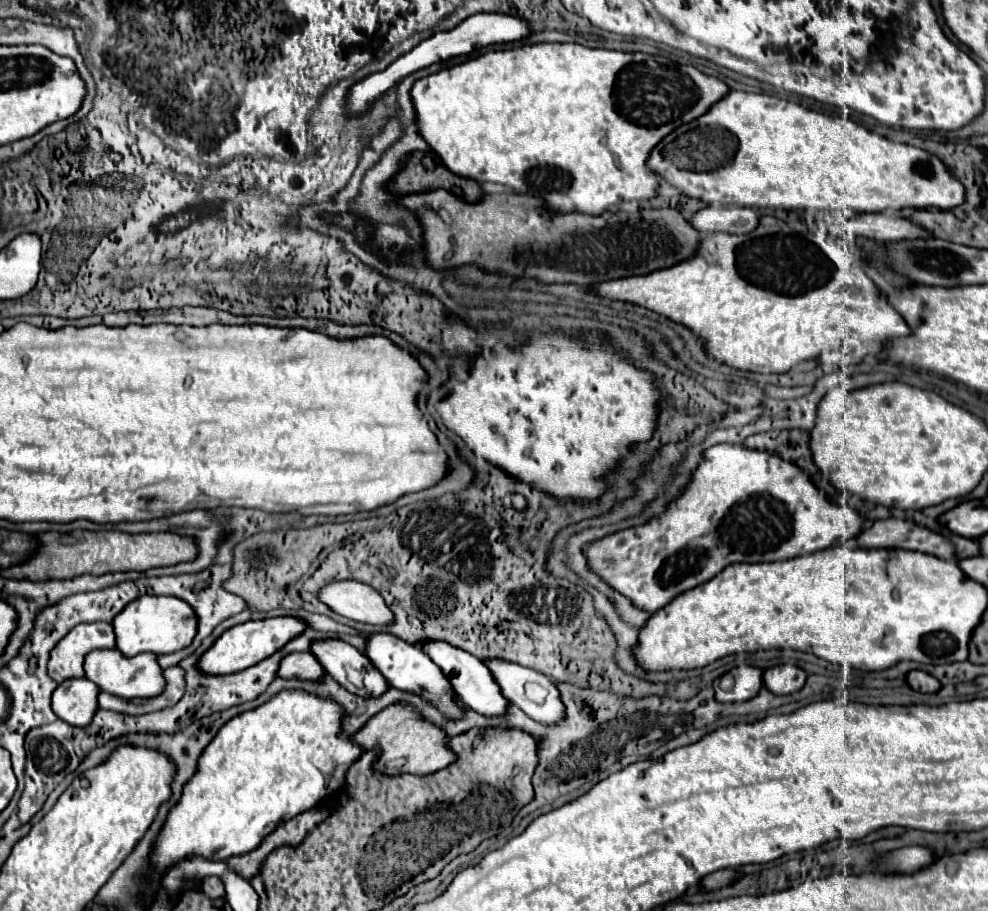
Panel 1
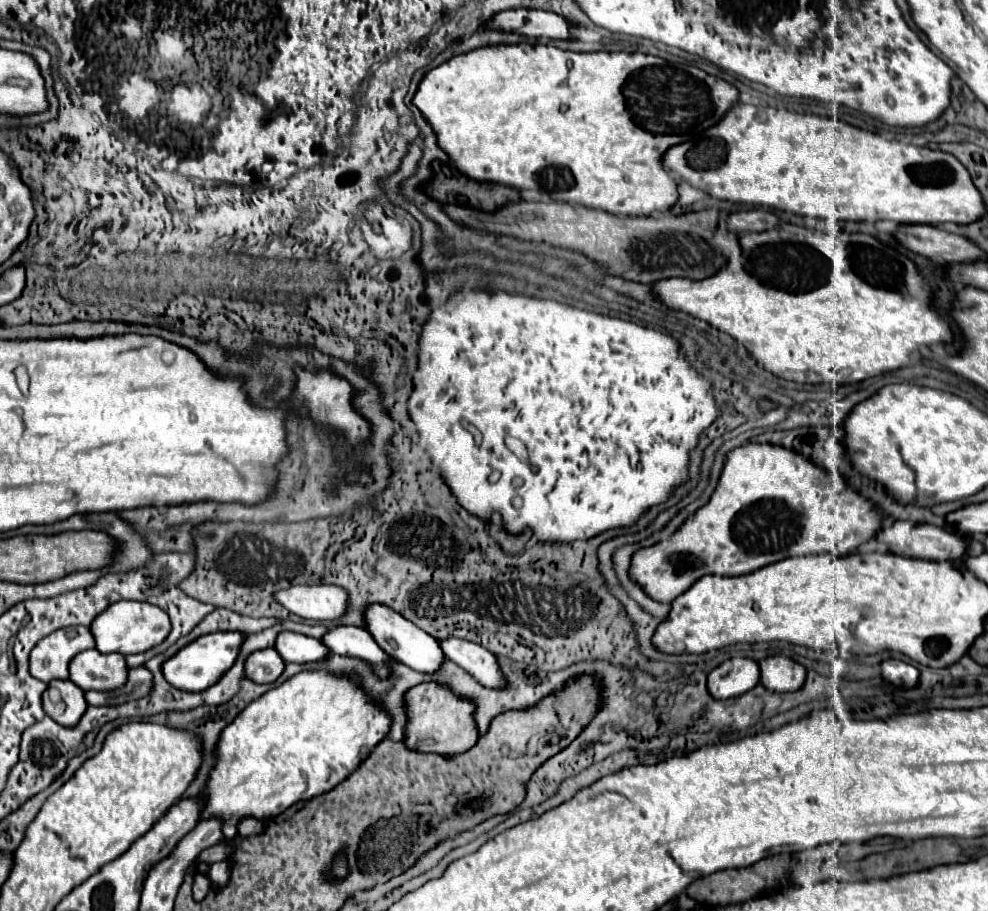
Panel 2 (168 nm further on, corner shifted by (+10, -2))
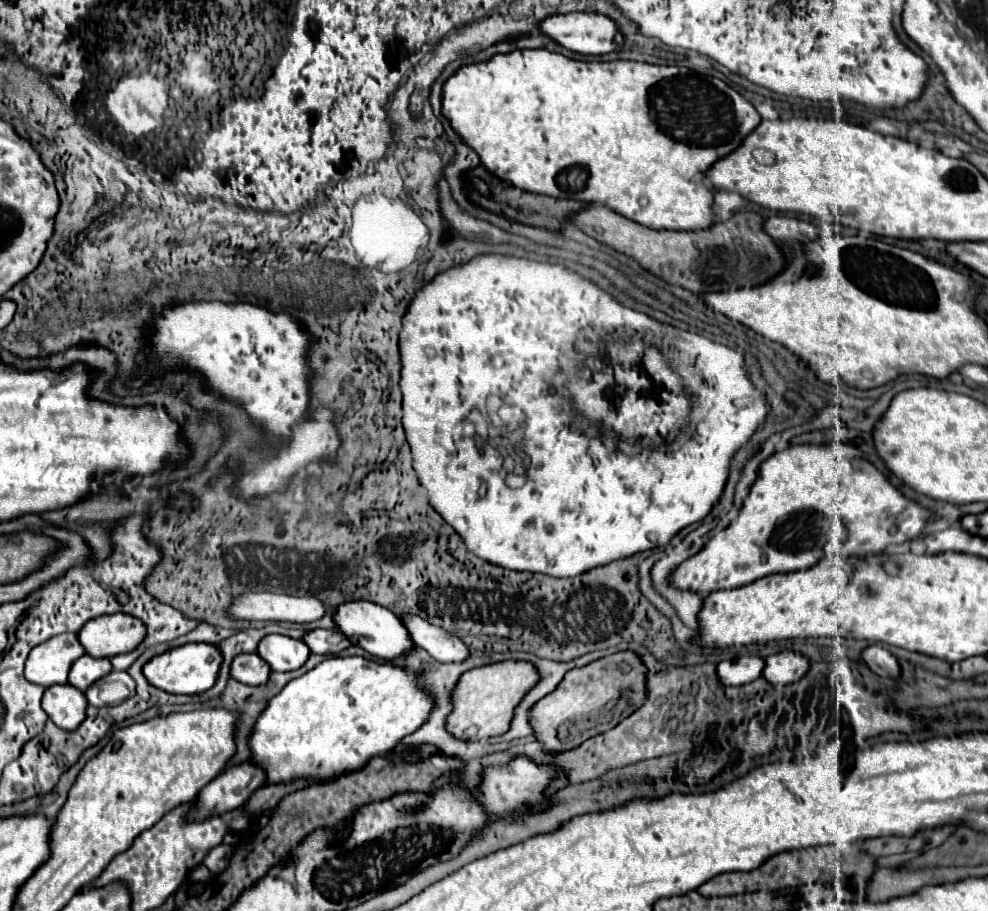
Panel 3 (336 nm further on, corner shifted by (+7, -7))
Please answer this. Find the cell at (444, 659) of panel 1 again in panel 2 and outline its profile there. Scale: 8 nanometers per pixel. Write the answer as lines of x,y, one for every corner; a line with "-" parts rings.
373,604
367,608
369,612
365,612
365,620
367,620
367,630
373,634
373,638
377,640
377,644
395,660
401,660
401,664
423,672
423,674
435,674
441,670
441,666
445,664
445,654
441,652
441,644
439,640
435,640
433,636
429,636
427,632
423,632
421,628
417,628
413,622
405,620
401,614
389,610
387,606
381,604

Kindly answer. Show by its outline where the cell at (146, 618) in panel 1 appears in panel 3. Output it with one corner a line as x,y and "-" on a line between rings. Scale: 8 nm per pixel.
126,613
96,617
78,631
84,651
92,657
114,657
128,653
144,639
144,635
144,623

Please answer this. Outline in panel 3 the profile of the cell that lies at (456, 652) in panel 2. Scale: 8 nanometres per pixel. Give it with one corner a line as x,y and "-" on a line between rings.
404,615
400,617
402,625
408,629
412,641
426,649
436,661
440,663
454,663
454,661
464,661
468,657
468,647
452,633
446,629
440,629
422,617
416,615

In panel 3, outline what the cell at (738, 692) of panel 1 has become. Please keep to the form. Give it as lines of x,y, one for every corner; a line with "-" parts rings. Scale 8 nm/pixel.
752,655
718,663
718,675
724,685
746,685
758,679
762,675
762,669
764,669
764,659

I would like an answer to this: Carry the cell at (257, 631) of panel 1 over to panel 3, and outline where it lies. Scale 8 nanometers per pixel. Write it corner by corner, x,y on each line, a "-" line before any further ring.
188,643
176,649
170,649
162,655
152,657
146,665
144,665
144,677
146,681
156,687
162,689
166,693
176,693
176,695
196,695
202,693
206,689
210,689
218,677
220,671
220,663
222,663
222,655
216,649
216,645
208,645
208,643

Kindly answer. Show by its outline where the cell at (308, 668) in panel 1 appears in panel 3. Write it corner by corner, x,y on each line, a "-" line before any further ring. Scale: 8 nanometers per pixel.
256,653
236,655
232,661
230,677
244,685
264,685
268,681
270,667

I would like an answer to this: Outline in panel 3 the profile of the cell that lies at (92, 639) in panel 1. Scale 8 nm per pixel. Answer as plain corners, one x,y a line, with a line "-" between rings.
76,633
56,635
30,651
24,667
24,677
30,683
42,687
66,683
72,663
82,655
84,647
78,643

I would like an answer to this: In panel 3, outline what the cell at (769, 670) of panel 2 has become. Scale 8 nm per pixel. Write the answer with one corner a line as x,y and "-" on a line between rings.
782,651
776,655
770,655
766,659
766,667
764,667
764,677
766,681
770,681
772,685
784,685
784,683
794,683
798,679
804,677
804,673
810,667
810,659
794,653
794,651

